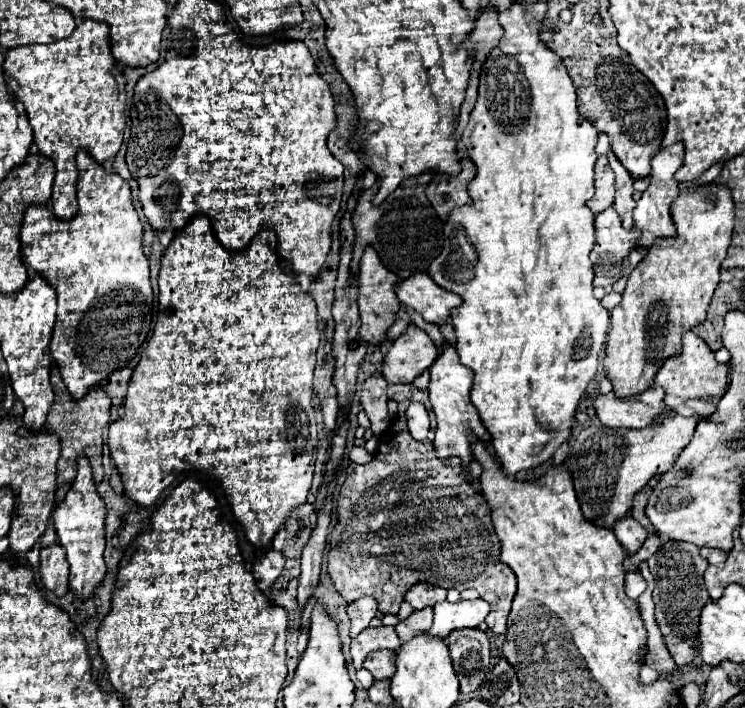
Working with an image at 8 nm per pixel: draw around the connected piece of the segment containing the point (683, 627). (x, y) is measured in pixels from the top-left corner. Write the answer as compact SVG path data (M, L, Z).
M663 542L661 548L647 560L649 570L655 576L655 618L663 632L665 644L679 666L691 664L697 656L695 652L695 634L697 634L697 620L699 608L707 604L709 594L703 584L703 572L707 568L707 560L701 558L699 548L689 542Z

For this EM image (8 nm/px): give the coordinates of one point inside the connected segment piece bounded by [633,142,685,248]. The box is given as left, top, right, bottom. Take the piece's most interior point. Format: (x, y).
(651, 215)

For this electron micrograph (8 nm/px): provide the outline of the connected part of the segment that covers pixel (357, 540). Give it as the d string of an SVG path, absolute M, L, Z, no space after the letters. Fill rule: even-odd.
M403 410L397 414L391 430L381 438L371 462L351 462L347 466L347 478L337 498L337 524L331 532L327 572L337 592L347 602L361 596L373 596L383 614L397 614L407 588L415 582L431 582L445 590L465 590L465 584L473 584L481 598L491 604L491 612L487 616L489 630L505 634L517 580L513 570L499 560L501 544L493 532L489 504L463 476L463 466L459 462L443 462L435 456L433 432L427 440L415 442L407 432L405 418L401 414Z

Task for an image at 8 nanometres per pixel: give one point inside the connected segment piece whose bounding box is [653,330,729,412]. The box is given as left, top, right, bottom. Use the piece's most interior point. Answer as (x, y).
(694, 373)

